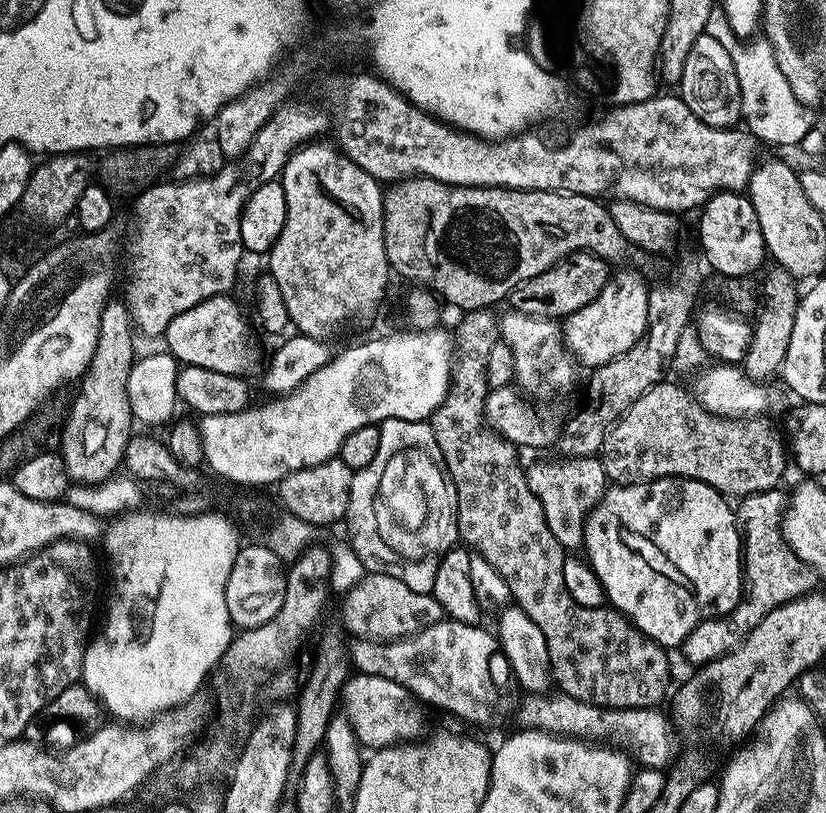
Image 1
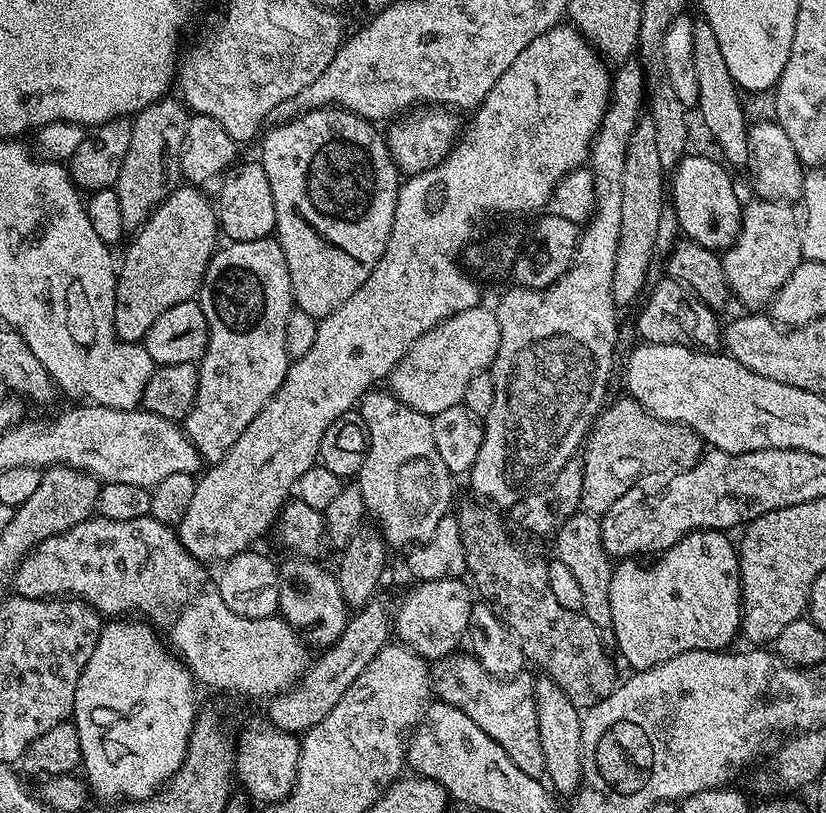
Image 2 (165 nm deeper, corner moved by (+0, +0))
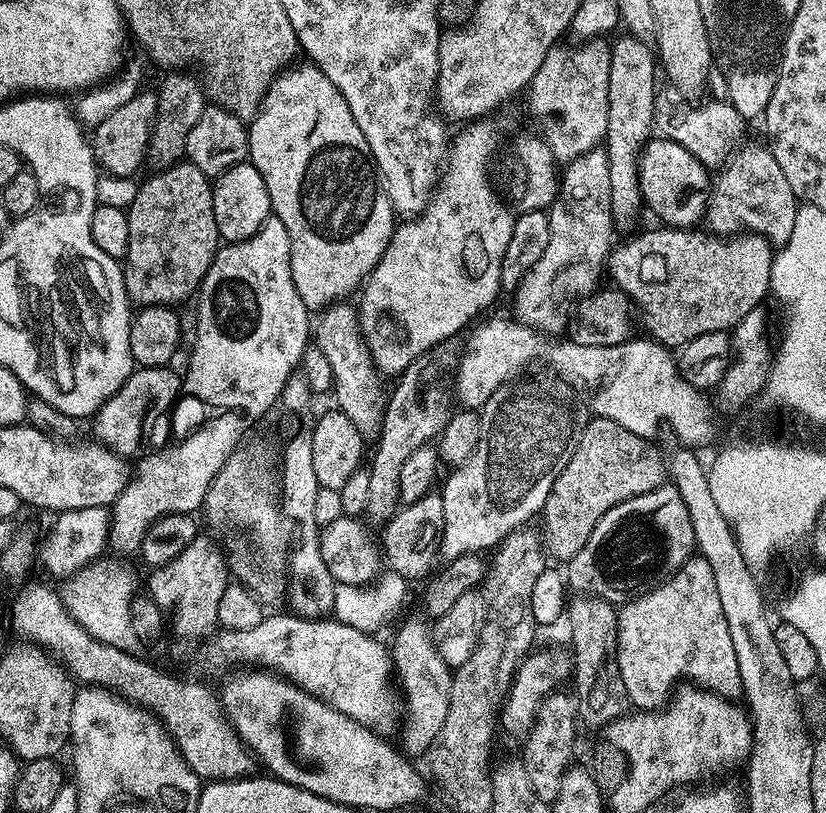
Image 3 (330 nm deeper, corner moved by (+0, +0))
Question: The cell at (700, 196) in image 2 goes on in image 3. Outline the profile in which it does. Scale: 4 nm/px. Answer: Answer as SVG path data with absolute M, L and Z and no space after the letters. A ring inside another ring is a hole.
M663 138L649 139L639 157L640 199L660 219L657 221L674 228L699 225L708 207L709 169L689 150Z

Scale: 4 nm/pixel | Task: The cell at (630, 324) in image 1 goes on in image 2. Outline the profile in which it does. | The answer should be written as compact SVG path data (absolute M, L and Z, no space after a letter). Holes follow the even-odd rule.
M650 122L641 123L628 138L618 191L622 198L622 222L620 245L612 274L612 298L620 305L630 303L648 280L648 263L654 257L658 238L658 218L666 207L666 170L660 165L658 142Z

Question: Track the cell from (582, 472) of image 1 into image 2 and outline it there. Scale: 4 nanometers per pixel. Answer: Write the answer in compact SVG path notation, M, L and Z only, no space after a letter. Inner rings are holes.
M583 510L577 511L566 520L561 520L554 533L554 541L556 540L554 556L563 562L578 581L579 592L582 594L580 611L586 618L590 618L590 622L594 622L596 628L608 630L612 627L610 582L614 564L603 548L600 523L595 515Z

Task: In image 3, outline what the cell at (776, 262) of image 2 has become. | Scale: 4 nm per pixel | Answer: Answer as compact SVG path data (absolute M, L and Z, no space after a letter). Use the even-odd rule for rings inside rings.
M752 144L749 148L738 149L732 157L727 157L726 163L719 169L721 172L717 176L715 173L708 192L706 224L708 220L707 227L717 234L757 232L773 245L783 246L794 230L798 201L771 147L763 147Z

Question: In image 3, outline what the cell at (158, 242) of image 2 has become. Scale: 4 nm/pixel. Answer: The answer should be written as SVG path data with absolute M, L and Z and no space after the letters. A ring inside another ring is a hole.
M173 162L159 170L161 172L154 173L148 181L140 184L134 202L126 210L130 222L130 246L124 255L122 267L128 299L136 306L176 306L179 300L186 299L191 292L193 295L210 270L216 249L222 244L218 222L214 222L210 177L202 174L198 166L187 162Z

